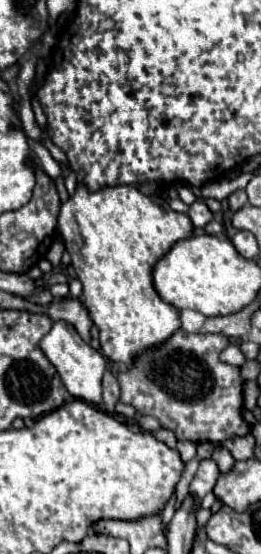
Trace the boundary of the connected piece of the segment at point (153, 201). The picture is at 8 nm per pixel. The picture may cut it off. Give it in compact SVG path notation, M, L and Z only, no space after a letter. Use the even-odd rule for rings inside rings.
M84 184L76 186L76 192L62 204L58 214L58 230L66 242L76 242L78 250L72 252L72 266L82 282L82 302L90 312L92 322L100 330L100 346L104 356L114 362L130 364L132 358L144 348L152 348L172 336L180 328L178 310L156 294L152 286L152 266L162 258L176 240L188 238L194 230L188 214L178 214L160 196L144 196L134 186L106 186L90 192Z

